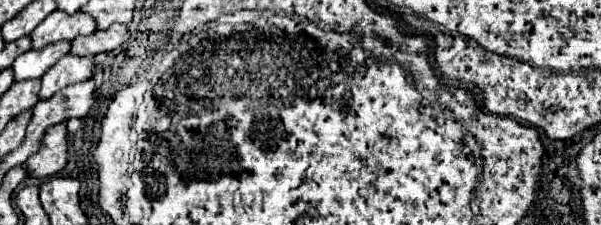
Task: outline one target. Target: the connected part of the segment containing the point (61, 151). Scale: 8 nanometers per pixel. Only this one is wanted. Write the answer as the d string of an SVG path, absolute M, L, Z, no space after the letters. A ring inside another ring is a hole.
M57 123L49 127L43 135L43 143L39 145L39 153L31 155L23 167L29 177L45 179L53 177L67 165L67 141L65 141L67 127L65 123Z

